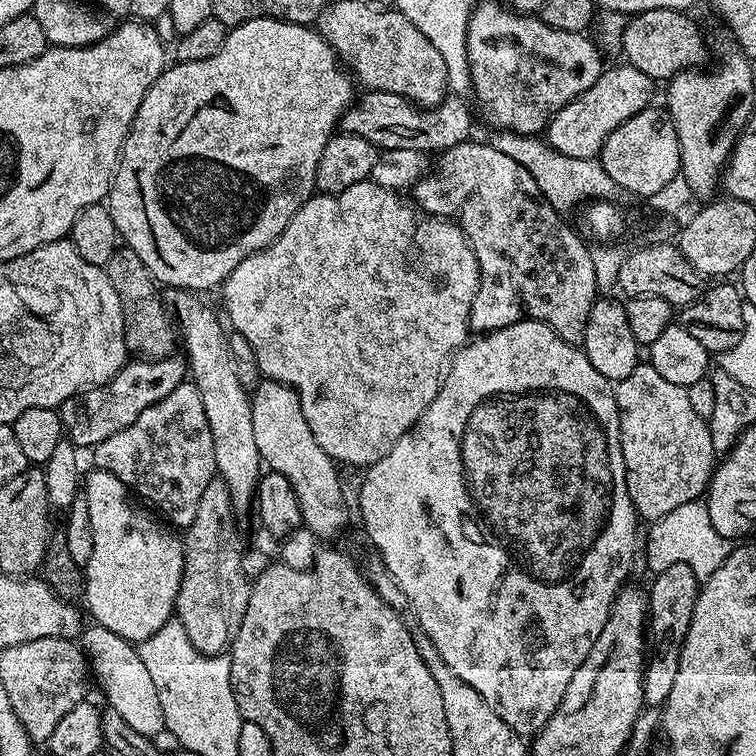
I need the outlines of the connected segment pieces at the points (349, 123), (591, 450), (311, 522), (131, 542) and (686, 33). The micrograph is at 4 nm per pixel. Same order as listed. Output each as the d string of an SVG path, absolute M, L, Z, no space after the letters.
M371 90L363 93L365 96L355 101L340 118L338 125L341 133L366 138L378 150L414 150L425 154L439 154L445 152L447 148L453 148L465 143L472 132L472 112L464 105L465 101L460 98L445 98L440 104L435 104L433 108L421 108L420 105L412 103L398 94L389 92L374 92Z
M529 319L519 320L517 324L500 328L496 332L485 332L469 339L468 343L452 357L441 379L440 389L434 402L430 402L430 406L426 406L426 410L418 418L418 422L414 422L412 429L406 434L402 434L402 438L398 438L398 442L394 442L390 454L386 454L386 458L382 458L378 462L369 464L363 476L364 485L360 488L360 520L364 523L364 532L372 539L373 546L380 551L379 559L387 568L388 573L394 577L398 586L404 591L405 601L410 608L412 604L413 610L416 611L416 620L420 623L417 624L419 631L432 639L438 654L446 662L446 666L450 666L450 670L454 670L454 674L458 678L462 678L462 682L466 682L471 688L478 690L478 694L488 703L490 710L494 710L494 714L498 714L498 718L502 718L502 722L506 722L506 726L510 726L525 738L539 732L558 710L558 706L566 694L566 686L570 686L570 678L574 678L574 672L578 670L578 666L582 666L582 662L586 662L586 654L590 654L594 642L598 642L598 634L602 634L602 626L606 626L606 618L612 612L614 598L619 594L620 589L625 587L627 580L624 579L632 572L634 534L638 527L638 517L636 507L630 502L630 494L626 486L626 470L620 445L620 412L616 408L616 394L613 385L602 374L598 374L598 370L594 370L594 366L590 366L590 358L586 358L586 354L577 345L567 344L554 329L542 322Z
M264 378L256 385L251 398L254 442L263 467L282 474L290 486L294 486L298 506L302 506L303 527L309 528L318 538L338 535L348 524L348 504L340 485L341 469L325 454L322 446L318 446L310 426L306 426L298 394L287 384Z
M96 468L89 476L87 473L83 477L82 495L86 498L86 510L90 510L90 530L94 538L94 554L90 554L90 562L84 568L83 594L83 599L88 600L88 608L92 611L91 619L131 642L150 638L162 630L167 620L173 619L176 611L176 599L184 573L181 537L163 519L153 515L143 503L137 502L126 485L106 470Z
M679 8L635 13L624 26L623 59L654 82L667 82L680 72L707 65L708 44L699 26L688 16L691 15Z

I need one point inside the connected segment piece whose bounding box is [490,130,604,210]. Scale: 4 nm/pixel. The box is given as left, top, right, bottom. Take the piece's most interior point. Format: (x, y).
(564, 181)

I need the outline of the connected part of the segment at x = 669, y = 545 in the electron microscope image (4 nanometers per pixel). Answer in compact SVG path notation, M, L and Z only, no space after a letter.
M691 500L678 506L670 514L653 521L647 529L647 569L654 574L666 570L668 566L688 565L697 580L704 583L722 566L734 547L731 541L714 529L707 503L702 500Z

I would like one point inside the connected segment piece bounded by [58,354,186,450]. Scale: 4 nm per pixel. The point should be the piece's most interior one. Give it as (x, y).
(110, 407)

